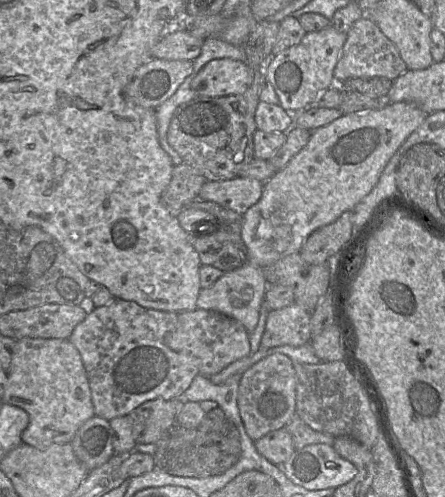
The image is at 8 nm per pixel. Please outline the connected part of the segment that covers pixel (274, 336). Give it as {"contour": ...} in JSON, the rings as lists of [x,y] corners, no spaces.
{"contour":[[[297,303],[270,310],[260,348],[291,345],[301,346],[311,341],[311,312]]]}

